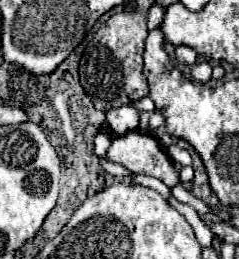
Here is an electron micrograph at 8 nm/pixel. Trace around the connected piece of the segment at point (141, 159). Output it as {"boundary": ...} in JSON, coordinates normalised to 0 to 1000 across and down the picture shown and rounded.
{"boundary":[[[552,506],[469,544],[444,614],[519,637],[552,668],[603,668],[686,699],[711,730],[753,707],[745,660],[728,653],[703,598],[678,583],[636,521]]]}

